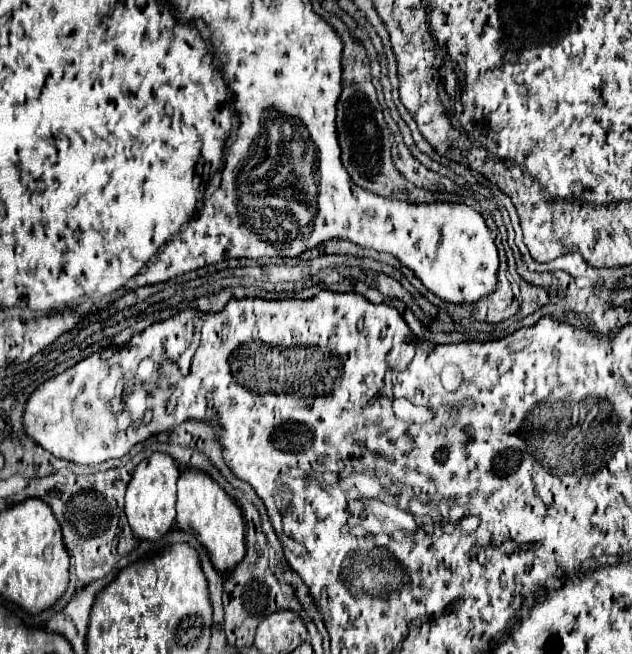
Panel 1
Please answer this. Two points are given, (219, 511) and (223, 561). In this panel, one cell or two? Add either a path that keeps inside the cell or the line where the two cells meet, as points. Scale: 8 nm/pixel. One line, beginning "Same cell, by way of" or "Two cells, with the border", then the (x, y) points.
Same cell, by way of (218, 536)

